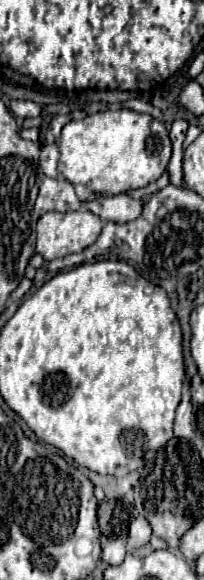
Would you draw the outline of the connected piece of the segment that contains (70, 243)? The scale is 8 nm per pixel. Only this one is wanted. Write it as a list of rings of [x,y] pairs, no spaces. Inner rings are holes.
[[[88,209],[70,213],[46,213],[38,219],[36,251],[44,261],[80,253],[90,247],[102,231],[102,221]]]

